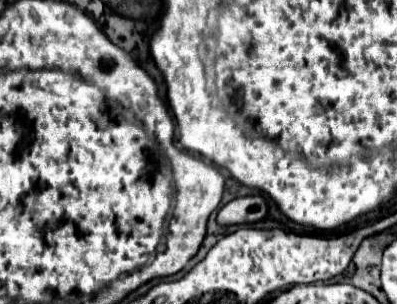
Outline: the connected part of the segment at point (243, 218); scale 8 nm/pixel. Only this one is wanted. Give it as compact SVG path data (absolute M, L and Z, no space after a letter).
M262 195L238 197L218 211L218 223L220 225L254 223L254 221L264 219L266 213L268 213L268 203Z

